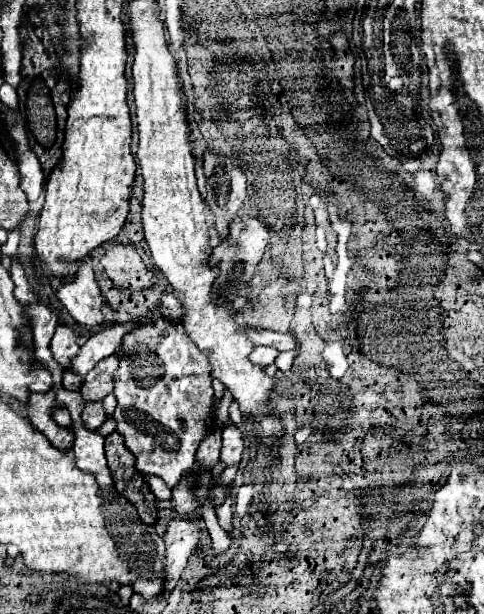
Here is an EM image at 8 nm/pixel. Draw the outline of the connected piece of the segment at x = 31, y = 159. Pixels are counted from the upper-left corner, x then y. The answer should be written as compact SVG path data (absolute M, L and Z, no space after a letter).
M33 153L19 157L19 173L21 173L21 187L27 193L29 201L37 201L43 191L45 173Z

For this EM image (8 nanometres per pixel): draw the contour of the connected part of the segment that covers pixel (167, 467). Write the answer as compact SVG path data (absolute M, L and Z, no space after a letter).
M153 323L123 337L123 359L113 377L117 397L113 419L137 459L137 469L143 475L159 475L169 487L175 487L179 477L195 467L195 451L213 429L211 367L183 325Z

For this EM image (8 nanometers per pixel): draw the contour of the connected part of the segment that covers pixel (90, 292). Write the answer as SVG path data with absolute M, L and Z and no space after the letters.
M85 261L77 265L77 277L73 277L73 281L61 281L57 297L81 327L95 329L103 321L103 297L93 277L93 269L87 267Z

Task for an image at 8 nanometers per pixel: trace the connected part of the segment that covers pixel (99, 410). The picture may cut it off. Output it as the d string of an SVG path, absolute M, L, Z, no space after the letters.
M89 401L89 403L85 403L81 419L87 429L99 429L103 425L103 421L107 419L107 413L99 401Z

